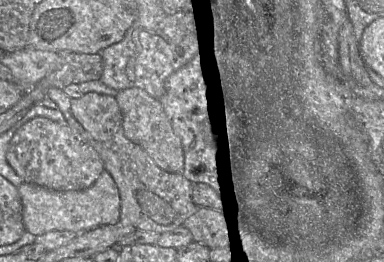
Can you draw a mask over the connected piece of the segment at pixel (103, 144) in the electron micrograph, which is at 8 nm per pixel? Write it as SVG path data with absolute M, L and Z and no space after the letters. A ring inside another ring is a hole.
M50 87L46 97L53 100L64 115L67 124L84 140L90 143L100 155L104 170L115 181L120 194L120 222L134 226L137 230L162 234L183 225L184 221L198 208L191 201L192 183L181 173L169 173L159 168L148 154L124 134L122 114L116 99L111 95L95 92L83 94L80 98L67 96L63 89Z

